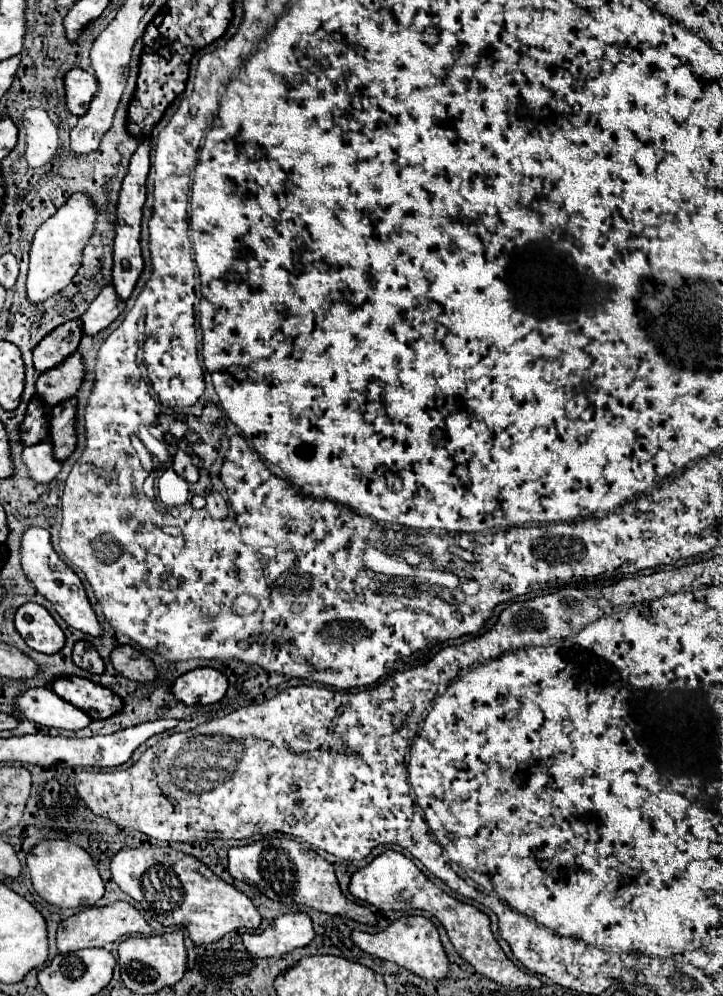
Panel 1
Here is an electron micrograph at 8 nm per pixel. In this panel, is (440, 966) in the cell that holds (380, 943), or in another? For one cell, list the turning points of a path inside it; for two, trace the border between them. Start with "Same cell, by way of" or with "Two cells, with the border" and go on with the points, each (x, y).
Same cell, by way of (407, 940), (429, 968)

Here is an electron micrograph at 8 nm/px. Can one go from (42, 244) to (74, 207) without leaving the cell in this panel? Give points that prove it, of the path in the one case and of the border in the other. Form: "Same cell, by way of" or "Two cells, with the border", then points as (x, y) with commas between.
Same cell, by way of (57, 227)

